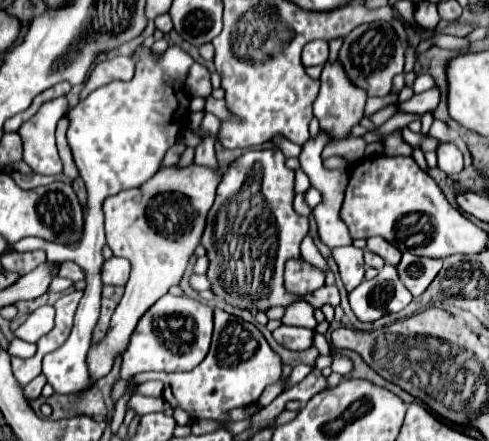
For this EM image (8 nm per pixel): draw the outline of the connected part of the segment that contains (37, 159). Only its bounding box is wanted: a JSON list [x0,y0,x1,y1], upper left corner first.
[18,97,68,175]

